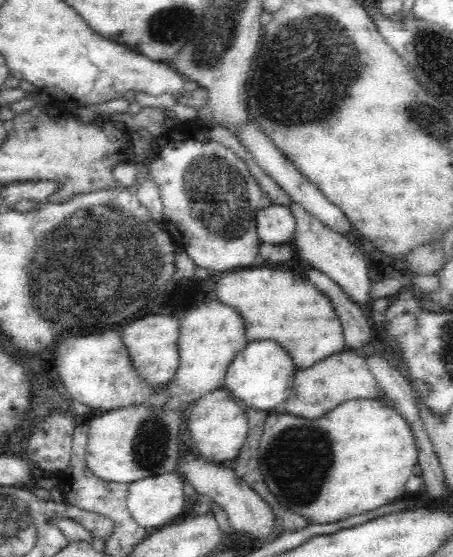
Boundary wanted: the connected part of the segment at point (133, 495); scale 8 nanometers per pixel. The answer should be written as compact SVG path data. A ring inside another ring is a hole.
M176 472L149 475L130 482L126 503L133 518L148 531L160 529L162 526L175 522L181 514L186 512L183 510L186 499L183 491L184 483L181 475Z

